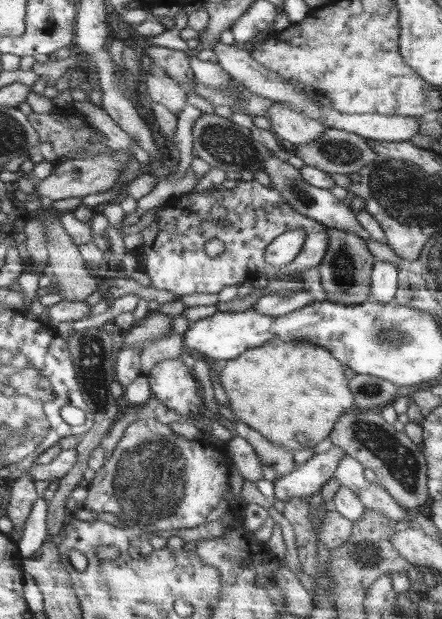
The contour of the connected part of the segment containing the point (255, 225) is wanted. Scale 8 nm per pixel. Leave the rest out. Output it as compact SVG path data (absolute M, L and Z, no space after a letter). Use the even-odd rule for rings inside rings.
M255 179L241 181L232 189L183 193L161 205L157 220L142 232L145 243L139 249L133 250L138 262L145 264L146 274L151 278L154 287L171 291L181 297L195 292L219 293L226 286L241 285L260 276L265 276L269 280L285 278L294 272L319 265L323 262L329 246L327 227L320 221L303 216L301 212L295 212L273 188L273 184L266 187ZM199 212L201 212L201 222L206 224L202 225L199 222L197 218ZM223 218L231 222L231 232L225 230ZM203 227L205 231L212 227L215 234L203 234ZM299 228L305 230L307 235L293 261L277 268L265 264L263 255L267 245L283 232ZM213 236L219 240L213 240L213 244L209 244L209 256L207 256L203 252L203 244L209 242Z

